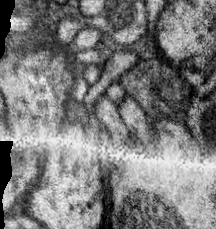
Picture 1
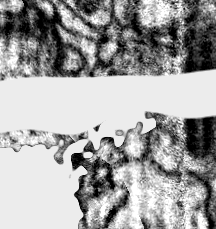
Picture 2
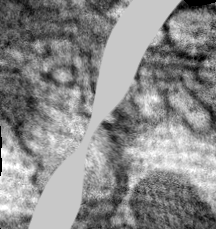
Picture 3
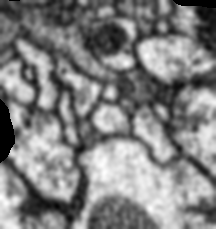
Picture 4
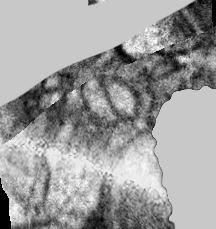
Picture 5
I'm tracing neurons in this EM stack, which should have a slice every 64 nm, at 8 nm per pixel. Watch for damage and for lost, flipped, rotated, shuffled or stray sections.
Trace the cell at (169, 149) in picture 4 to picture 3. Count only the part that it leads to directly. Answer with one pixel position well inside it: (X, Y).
(193, 113)

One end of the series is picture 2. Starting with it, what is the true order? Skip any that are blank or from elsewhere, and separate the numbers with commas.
2, 1, 5, 3, 4

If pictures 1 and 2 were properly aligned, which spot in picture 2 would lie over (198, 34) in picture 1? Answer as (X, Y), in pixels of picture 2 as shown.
(173, 4)

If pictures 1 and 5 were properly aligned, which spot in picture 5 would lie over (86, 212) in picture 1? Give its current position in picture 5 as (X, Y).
(83, 201)

